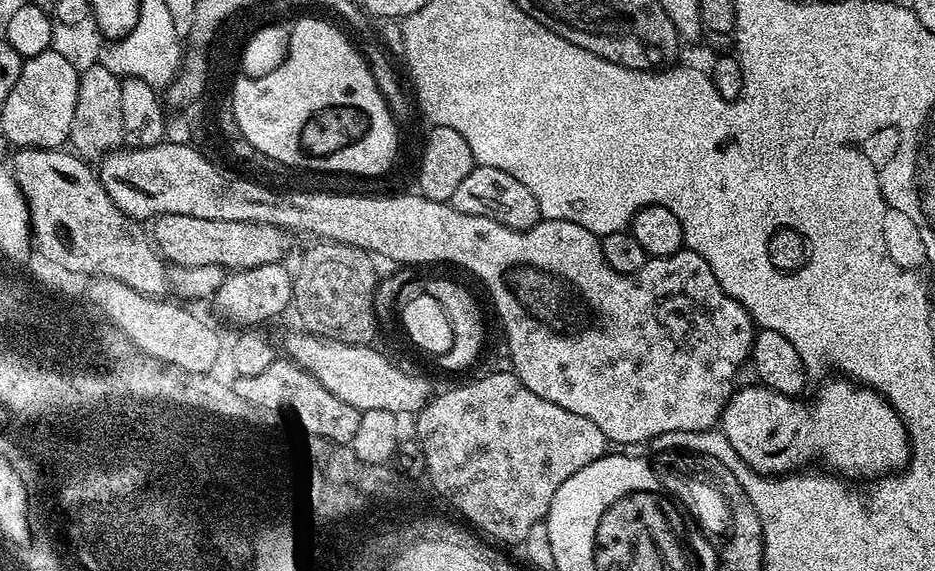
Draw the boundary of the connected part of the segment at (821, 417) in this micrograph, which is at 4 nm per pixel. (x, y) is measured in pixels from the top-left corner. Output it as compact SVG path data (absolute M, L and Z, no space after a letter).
M836 378L840 380L832 380L829 384L824 384L816 392L816 397L809 404L803 404L803 399L793 398L784 395L783 392L776 392L772 388L763 386L755 386L756 388L740 388L737 387L733 396L728 403L724 405L724 411L720 413L718 421L719 427L726 434L726 438L730 442L730 446L734 446L734 450L742 458L742 462L746 462L753 468L755 472L759 472L761 476L782 476L785 474L795 473L803 464L808 464L811 460L816 460L821 456L826 463L829 464L833 473L839 474L844 478L853 478L852 476L872 476L871 478L880 478L885 474L895 473L897 470L903 469L910 459L910 445L908 442L908 429L904 426L904 421L900 419L899 414L892 409L891 404L880 395L874 388L867 386L857 386L851 379Z

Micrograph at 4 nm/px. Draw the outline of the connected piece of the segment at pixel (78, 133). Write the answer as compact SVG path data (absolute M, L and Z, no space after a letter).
M104 62L87 65L79 78L78 106L75 107L75 122L71 128L71 149L86 160L96 160L123 145L126 138L122 122L122 80Z

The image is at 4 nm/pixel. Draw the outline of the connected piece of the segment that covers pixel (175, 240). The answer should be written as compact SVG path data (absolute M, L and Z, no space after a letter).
M166 214L156 217L154 227L156 227L155 247L169 261L174 260L178 266L218 266L225 270L243 270L277 263L284 252L285 229L275 228L273 224L222 222Z

